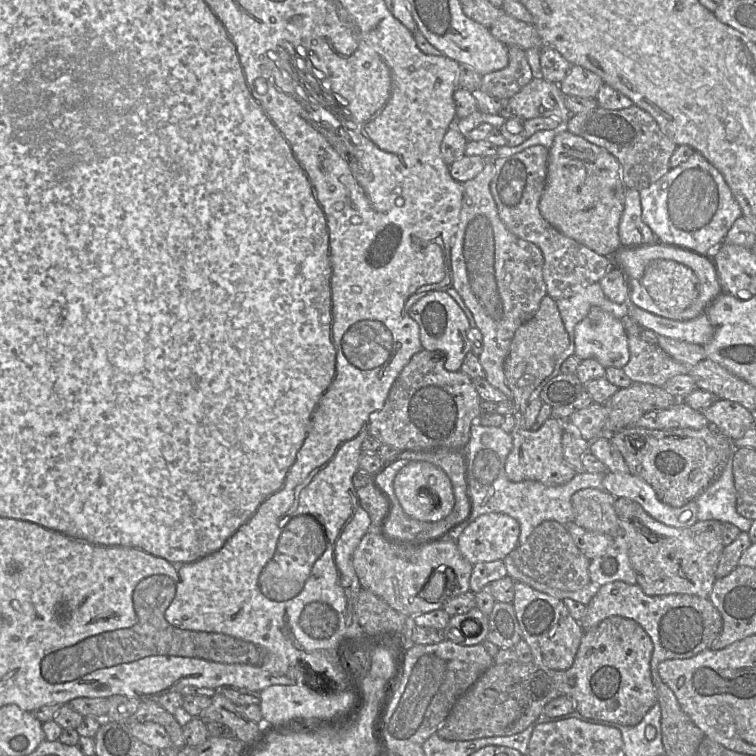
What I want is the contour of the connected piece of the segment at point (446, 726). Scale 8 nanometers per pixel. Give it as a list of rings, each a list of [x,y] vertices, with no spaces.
[[[621,616],[608,617],[597,626],[585,630],[574,663],[567,670],[551,670],[533,663],[493,663],[456,701],[436,734],[448,741],[469,741],[518,734],[543,715],[545,705],[559,696],[571,698],[575,703],[575,711],[586,718],[635,726],[658,702],[651,676],[652,653],[652,639],[639,623]]]

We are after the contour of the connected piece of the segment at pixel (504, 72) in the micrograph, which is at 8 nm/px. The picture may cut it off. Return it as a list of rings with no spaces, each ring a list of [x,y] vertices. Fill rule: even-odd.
[[[517,46],[508,47],[508,65],[482,75],[480,90],[500,99],[510,99],[532,79],[531,67],[524,50]]]

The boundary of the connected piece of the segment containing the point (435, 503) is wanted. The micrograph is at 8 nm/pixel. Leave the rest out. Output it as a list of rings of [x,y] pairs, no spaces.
[[[410,461],[403,466],[393,480],[393,488],[403,511],[419,521],[445,520],[455,502],[450,478],[440,467],[427,461]]]

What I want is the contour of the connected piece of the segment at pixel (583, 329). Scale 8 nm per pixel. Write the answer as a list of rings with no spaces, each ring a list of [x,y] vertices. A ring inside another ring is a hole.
[[[592,307],[587,316],[575,326],[574,354],[581,360],[596,360],[604,368],[623,368],[630,359],[623,321],[599,307]]]

